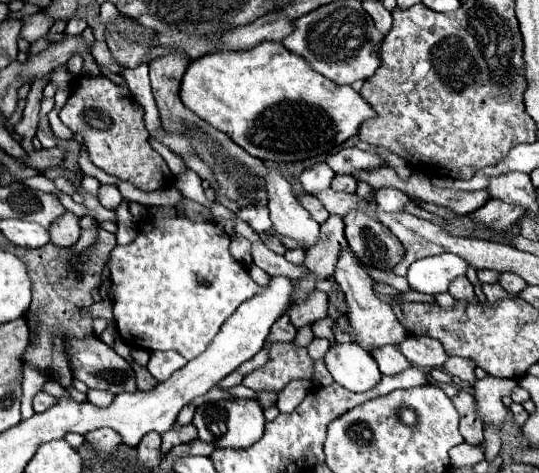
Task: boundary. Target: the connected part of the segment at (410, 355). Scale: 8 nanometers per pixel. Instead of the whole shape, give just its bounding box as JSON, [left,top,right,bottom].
[401,335,447,369]

